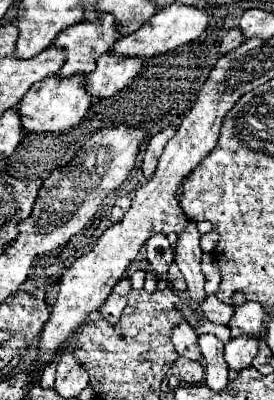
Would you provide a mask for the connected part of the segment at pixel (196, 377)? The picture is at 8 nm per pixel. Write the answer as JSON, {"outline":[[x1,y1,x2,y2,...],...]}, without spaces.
{"outline":[[182,356,174,362,174,366,170,368,170,374,176,376,180,382,186,382,186,384,198,384,204,380,202,364,188,360,188,358,182,358]]}

